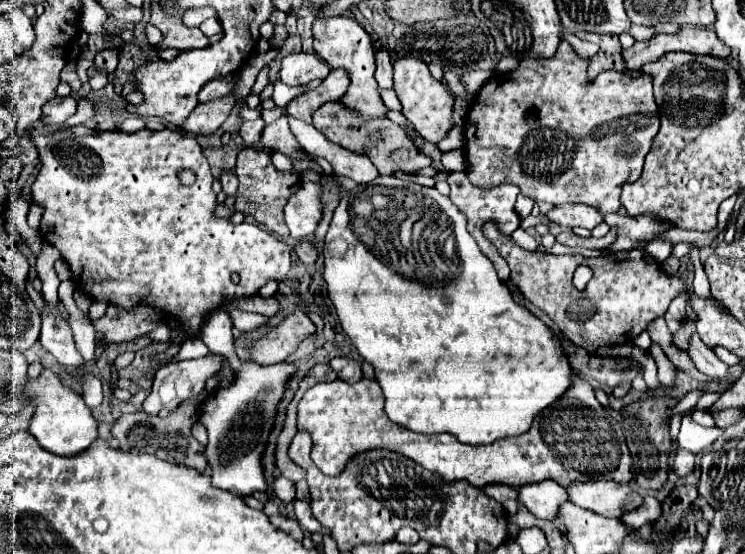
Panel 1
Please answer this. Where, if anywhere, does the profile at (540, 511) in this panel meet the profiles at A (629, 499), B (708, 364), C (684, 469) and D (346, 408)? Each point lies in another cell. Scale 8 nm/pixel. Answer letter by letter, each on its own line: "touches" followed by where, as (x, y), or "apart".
A: touches (567, 494)
B: apart
C: apart
D: touches (542, 481)

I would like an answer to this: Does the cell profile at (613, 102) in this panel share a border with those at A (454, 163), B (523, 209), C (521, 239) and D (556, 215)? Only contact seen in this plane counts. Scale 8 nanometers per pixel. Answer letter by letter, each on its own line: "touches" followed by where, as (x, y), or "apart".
A: touches (464, 158)
B: touches (528, 196)
C: apart
D: touches (581, 203)

